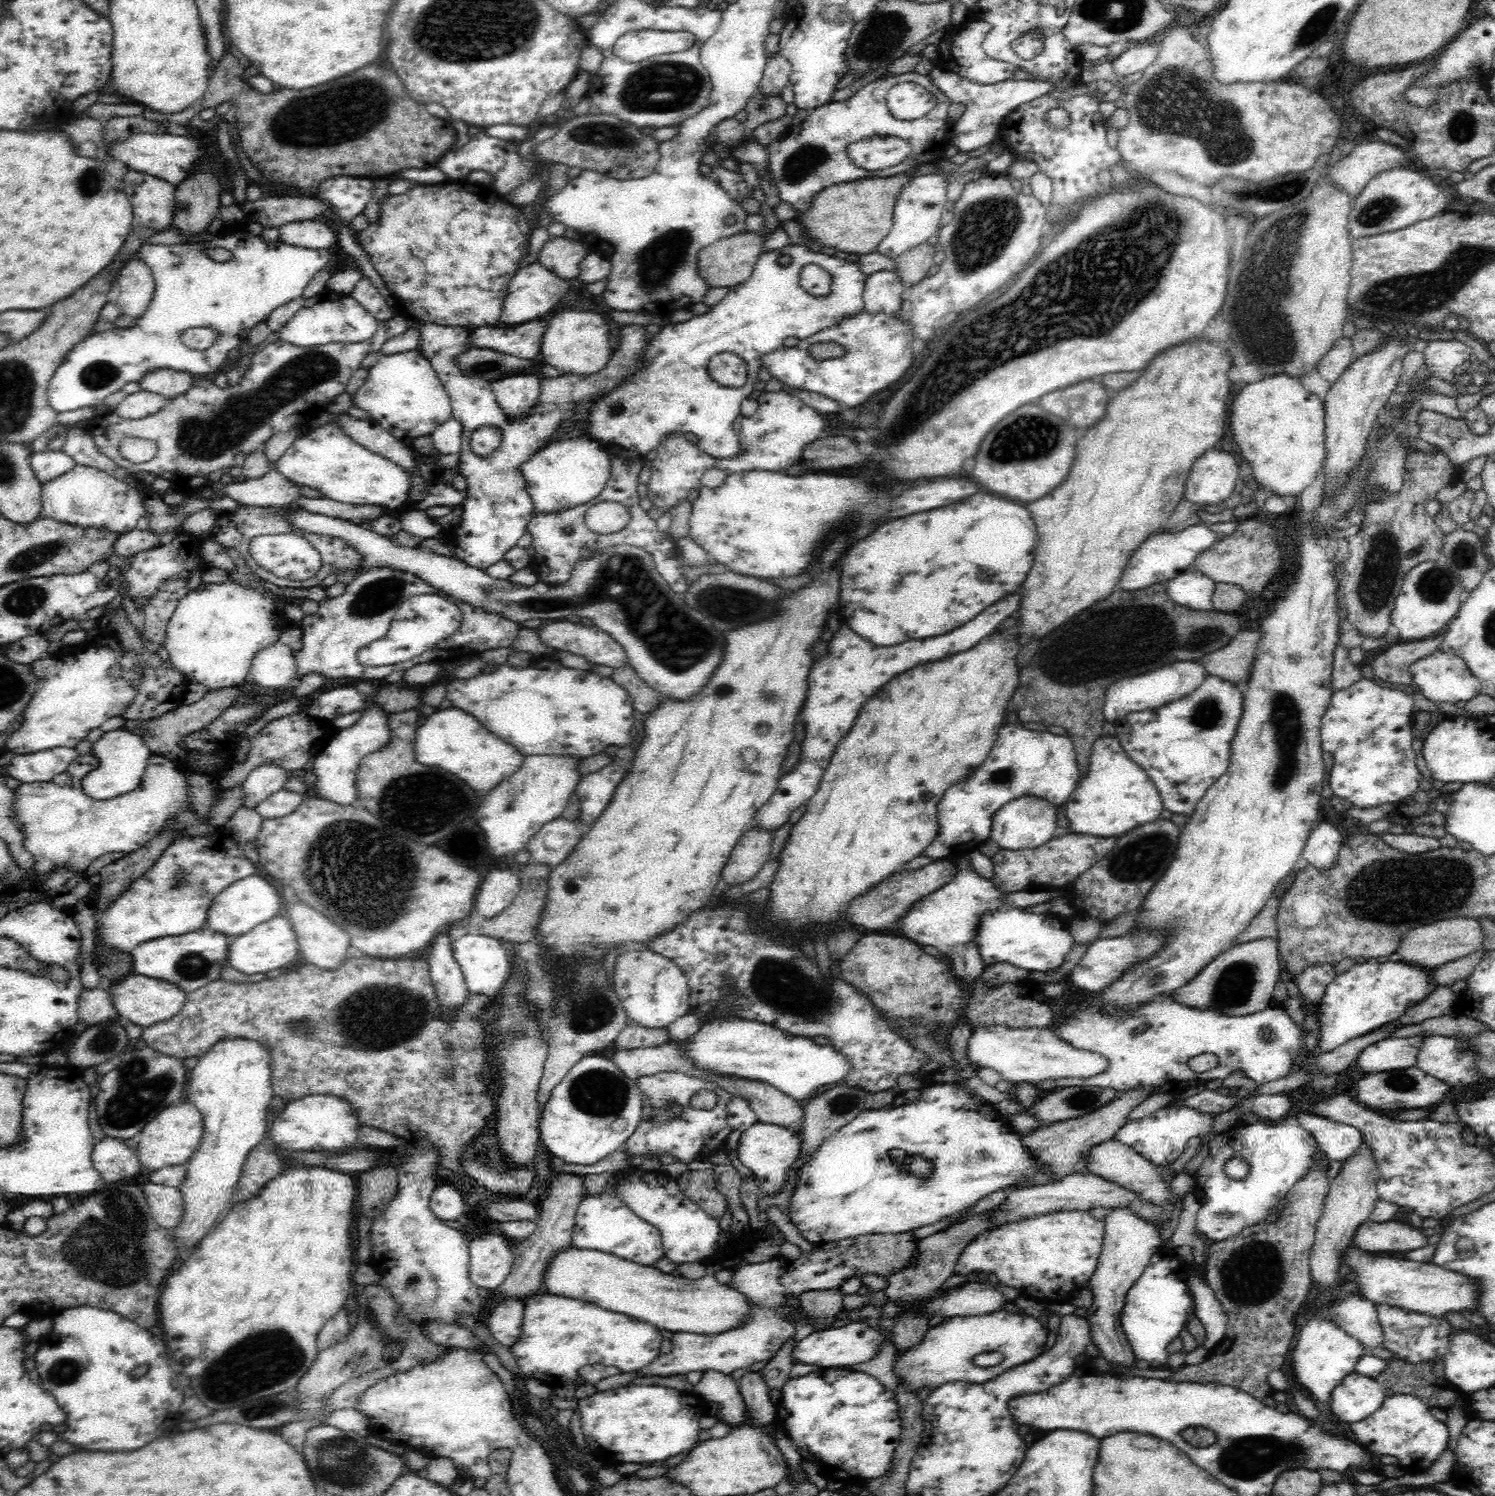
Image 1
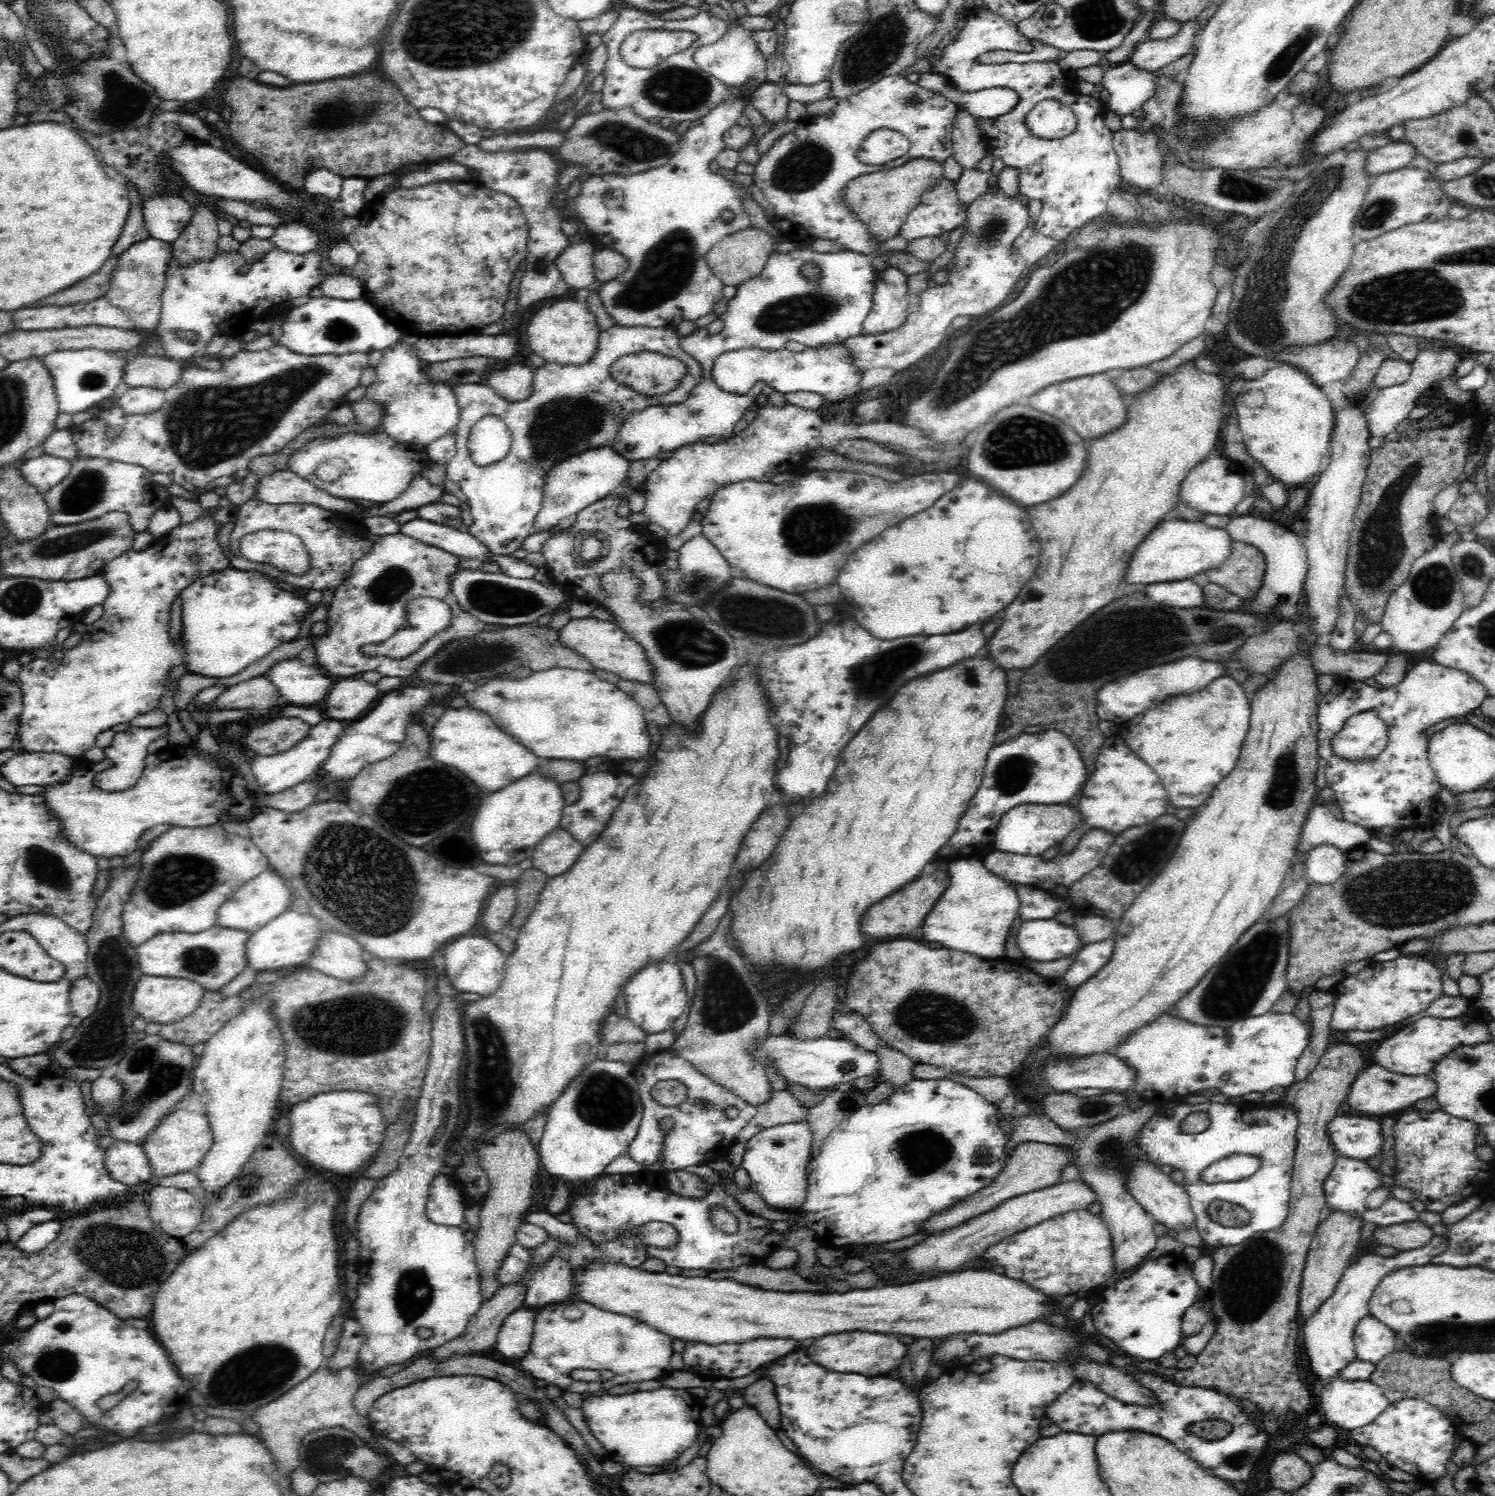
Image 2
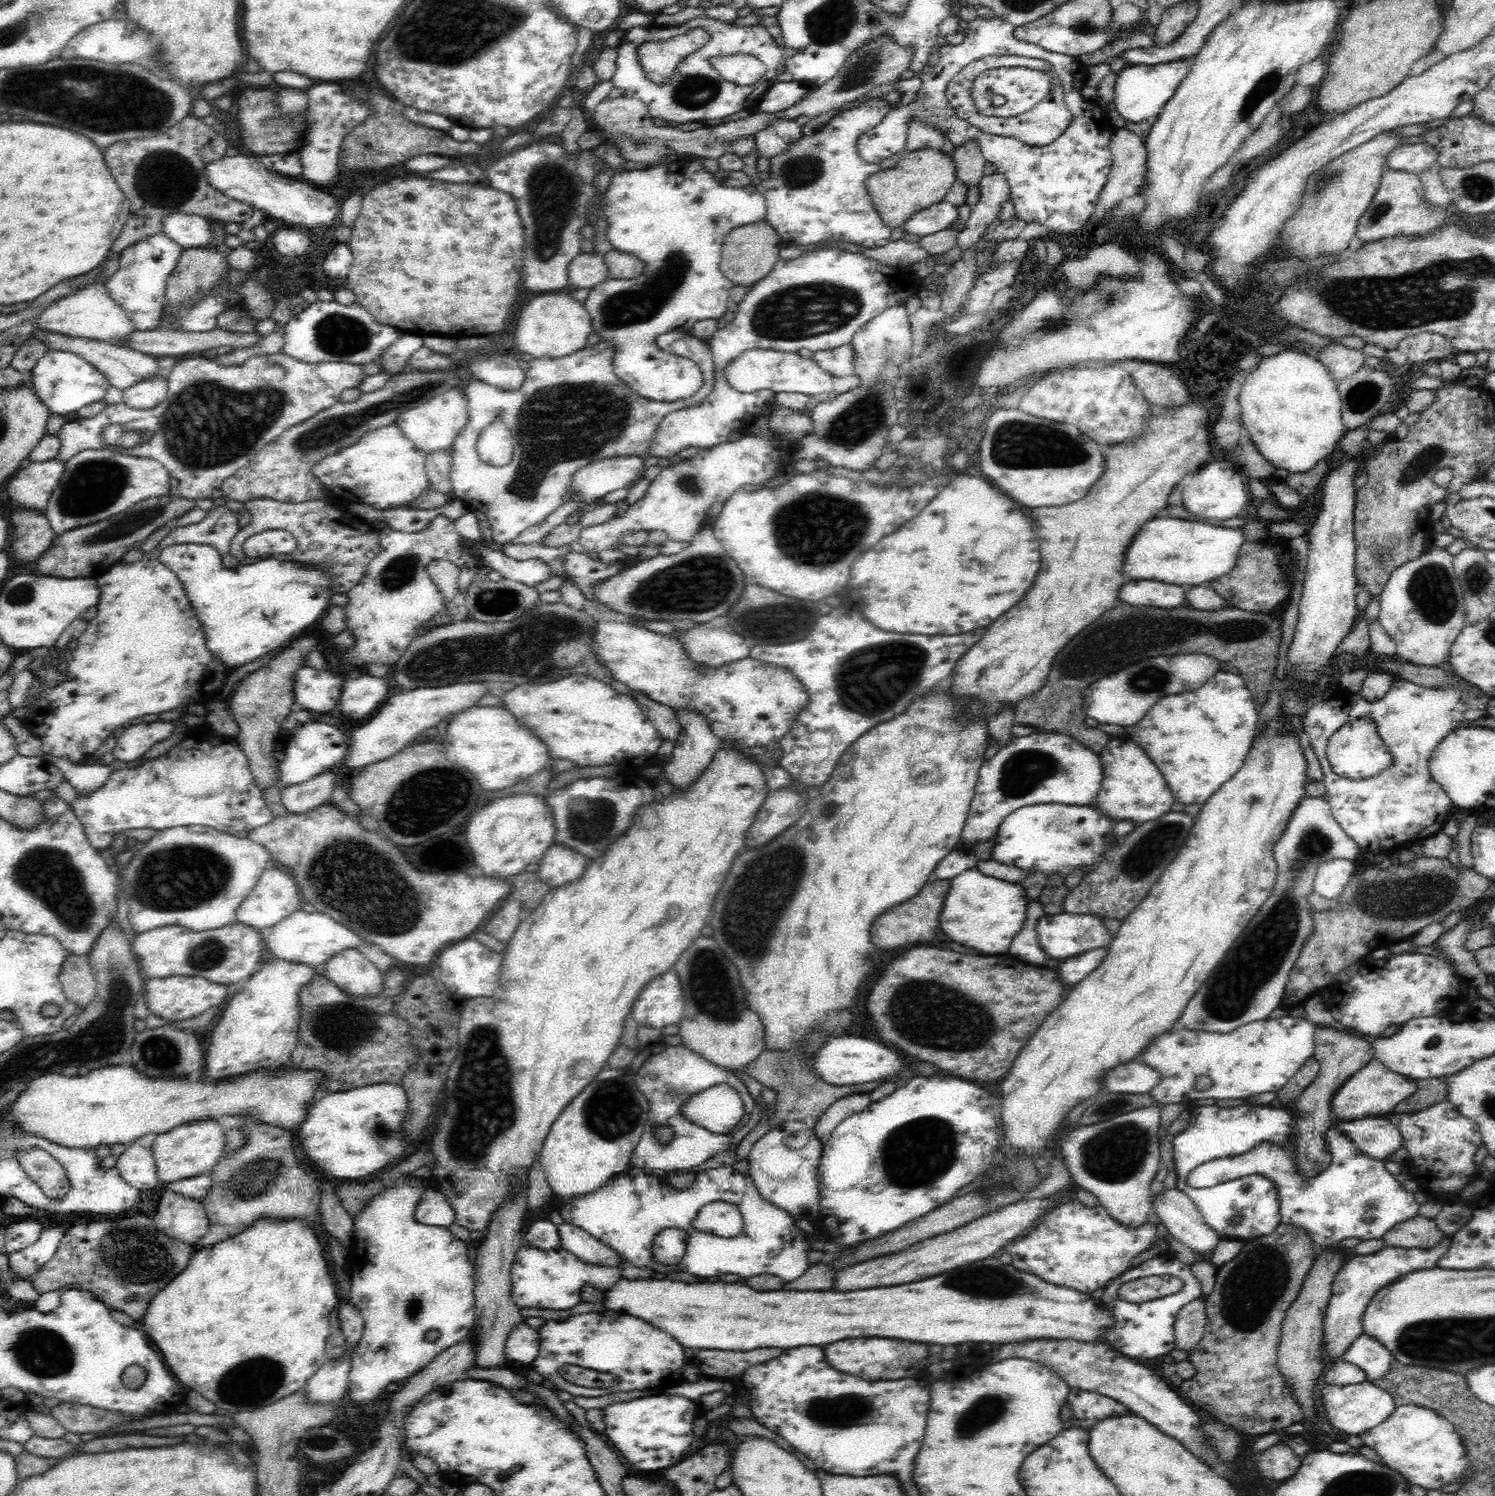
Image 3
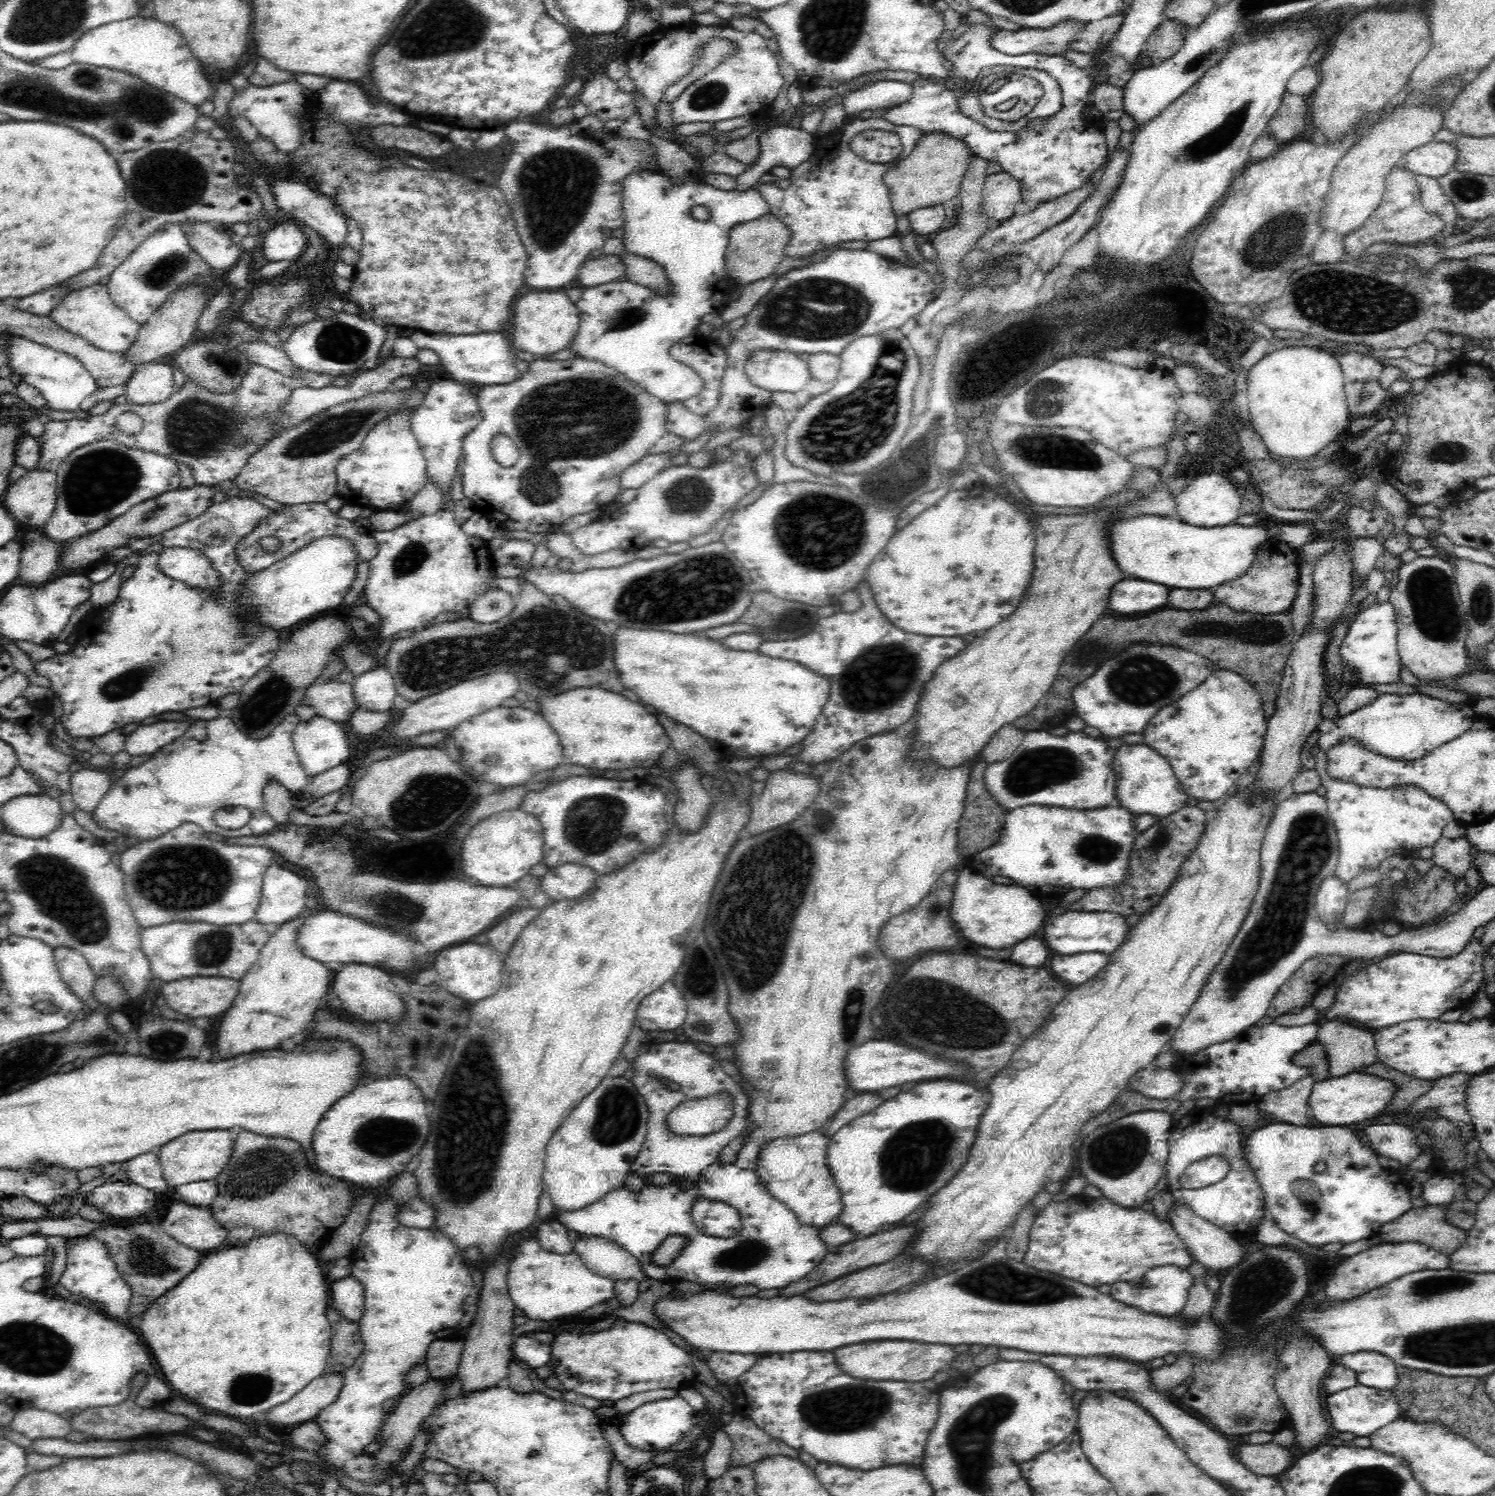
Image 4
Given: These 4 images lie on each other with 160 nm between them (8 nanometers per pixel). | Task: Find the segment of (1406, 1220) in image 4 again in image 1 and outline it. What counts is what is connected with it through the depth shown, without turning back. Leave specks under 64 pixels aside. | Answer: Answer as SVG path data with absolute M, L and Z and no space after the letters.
M1368 1219L1355 1232L1353 1245L1368 1252L1410 1252L1424 1248L1428 1236L1422 1229L1402 1221L1373 1222Z

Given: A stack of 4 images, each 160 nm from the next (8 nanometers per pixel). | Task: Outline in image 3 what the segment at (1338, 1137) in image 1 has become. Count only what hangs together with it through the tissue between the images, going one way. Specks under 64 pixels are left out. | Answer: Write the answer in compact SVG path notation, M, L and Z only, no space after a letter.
M1384 1116L1337 1122L1336 1127L1358 1150L1376 1160L1385 1160L1403 1146L1400 1129Z

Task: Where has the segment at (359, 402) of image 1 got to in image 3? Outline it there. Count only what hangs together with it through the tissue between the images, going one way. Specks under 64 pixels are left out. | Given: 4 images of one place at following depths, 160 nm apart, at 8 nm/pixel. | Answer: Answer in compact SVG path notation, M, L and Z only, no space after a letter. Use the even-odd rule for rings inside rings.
M404 334L395 340L382 354L382 371L395 375L405 372L404 364L420 347L422 338L416 334ZM452 386L450 390L430 398L428 402L403 412L396 419L400 430L427 455L434 452L450 452L456 436L462 432L469 419L468 401L463 386Z

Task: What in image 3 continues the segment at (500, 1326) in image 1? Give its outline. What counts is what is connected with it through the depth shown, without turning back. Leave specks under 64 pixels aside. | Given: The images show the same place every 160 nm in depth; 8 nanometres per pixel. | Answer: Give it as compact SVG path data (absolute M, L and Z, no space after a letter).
M526 1323L517 1324L508 1335L505 1344L508 1360L530 1366L539 1355L538 1350L540 1350L539 1331L528 1327Z

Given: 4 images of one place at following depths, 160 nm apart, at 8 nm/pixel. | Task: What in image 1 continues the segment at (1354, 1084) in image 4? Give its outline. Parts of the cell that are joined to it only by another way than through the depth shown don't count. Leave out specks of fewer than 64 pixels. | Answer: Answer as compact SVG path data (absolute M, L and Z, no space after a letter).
M1416 1068L1393 1069L1386 1072L1365 1074L1357 1082L1356 1100L1365 1108L1376 1112L1384 1110L1429 1109L1440 1100L1446 1099L1448 1085Z

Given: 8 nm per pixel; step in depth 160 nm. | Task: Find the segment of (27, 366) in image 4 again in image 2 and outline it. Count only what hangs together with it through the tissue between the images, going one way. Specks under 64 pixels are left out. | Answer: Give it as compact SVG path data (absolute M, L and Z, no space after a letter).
M140 345L131 352L100 351L95 348L84 350L61 350L51 352L42 358L44 367L48 369L48 375L52 377L54 394L59 404L59 412L76 414L90 407L98 407L99 404L110 399L114 388L122 382L124 374L124 353L144 354L146 346Z

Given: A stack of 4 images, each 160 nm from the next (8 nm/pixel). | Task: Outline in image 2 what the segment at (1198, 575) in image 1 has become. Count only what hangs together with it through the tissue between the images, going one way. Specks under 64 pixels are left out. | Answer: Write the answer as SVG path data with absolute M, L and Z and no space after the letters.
M1191 579L1168 584L1148 584L1146 594L1150 600L1174 608L1204 606L1202 590Z

